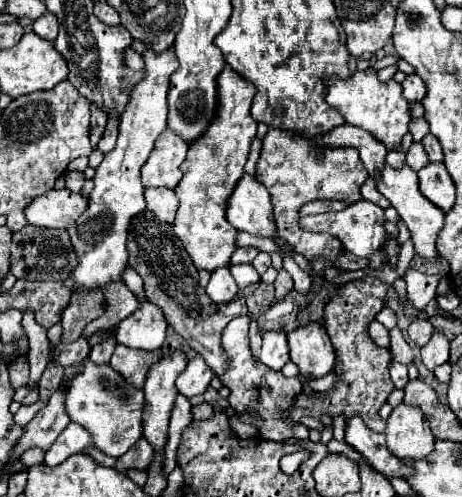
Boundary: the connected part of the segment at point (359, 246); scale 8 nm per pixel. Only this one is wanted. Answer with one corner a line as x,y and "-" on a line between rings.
367,200
349,204
341,212
325,212
325,214
317,214
317,216
305,216
299,220
299,226
307,232
327,232
327,234
335,236
337,240
341,240
343,248
357,258
369,258
375,250
381,248
381,242
385,242
385,236
387,236
385,210

